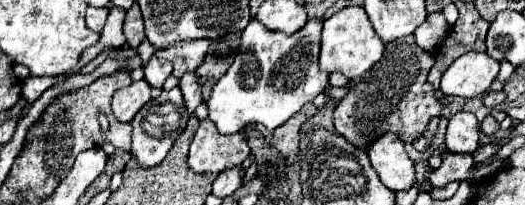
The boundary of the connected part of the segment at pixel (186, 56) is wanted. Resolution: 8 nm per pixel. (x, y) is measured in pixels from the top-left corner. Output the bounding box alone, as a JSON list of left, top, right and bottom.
[153,38,209,78]

